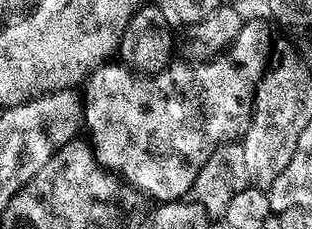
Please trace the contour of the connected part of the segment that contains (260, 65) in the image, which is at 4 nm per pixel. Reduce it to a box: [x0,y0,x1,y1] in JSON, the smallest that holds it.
[84,18,271,203]

